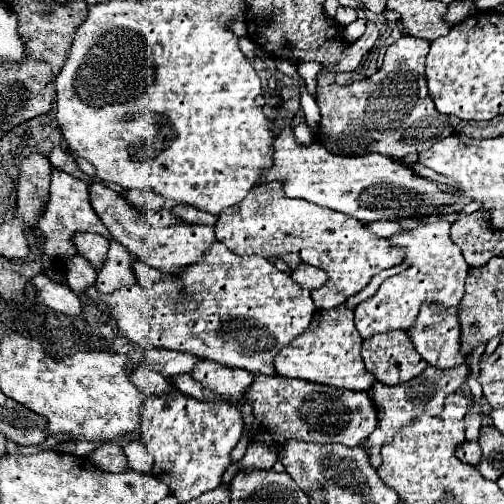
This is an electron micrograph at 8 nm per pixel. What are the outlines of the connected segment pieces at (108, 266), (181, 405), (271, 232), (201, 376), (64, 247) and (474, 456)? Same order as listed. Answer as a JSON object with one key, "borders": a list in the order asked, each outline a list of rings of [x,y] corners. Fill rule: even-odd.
{"borders":[[[[111,239],[109,255],[103,265],[103,269],[97,273],[95,287],[101,293],[111,293],[123,285],[135,285],[135,273],[133,273],[133,257],[131,253],[119,245],[115,239]]],[[[181,391],[169,395],[145,395],[141,407],[141,437],[149,445],[155,467],[153,475],[171,487],[171,495],[181,503],[197,499],[215,489],[221,475],[229,467],[229,453],[235,449],[243,433],[243,417],[239,409],[227,401],[199,401]]],[[[279,181],[257,185],[241,203],[221,211],[215,235],[241,257],[261,255],[273,259],[285,253],[299,253],[303,263],[323,269],[329,277],[327,285],[311,291],[317,309],[333,309],[345,303],[351,295],[365,289],[377,273],[401,265],[405,259],[405,251],[401,247],[395,247],[389,239],[371,233],[365,223],[351,215],[307,203],[305,199],[289,199],[283,193],[283,183]],[[241,207],[255,209],[247,211]]],[[[215,361],[197,363],[191,377],[199,381],[203,387],[211,389],[215,395],[223,395],[233,401],[239,399],[254,381],[254,375],[251,372],[225,367]]],[[[53,171],[51,175],[51,193],[49,193],[49,201],[45,207],[43,217],[39,219],[37,227],[43,231],[45,235],[45,247],[43,253],[51,255],[57,261],[65,261],[67,257],[75,255],[73,243],[71,243],[71,235],[79,233],[79,231],[99,231],[99,235],[103,237],[111,237],[107,227],[97,219],[97,213],[93,211],[91,203],[89,203],[89,183],[79,181],[63,171]]],[[[463,441],[463,443],[461,443],[461,447],[455,451],[455,455],[457,455],[463,463],[477,465],[477,463],[479,463],[479,457],[481,457],[481,447],[479,447],[479,443]]]]}

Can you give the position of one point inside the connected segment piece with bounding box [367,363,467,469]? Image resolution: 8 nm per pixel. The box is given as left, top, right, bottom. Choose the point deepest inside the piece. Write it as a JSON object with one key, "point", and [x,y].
{"point":[396,405]}

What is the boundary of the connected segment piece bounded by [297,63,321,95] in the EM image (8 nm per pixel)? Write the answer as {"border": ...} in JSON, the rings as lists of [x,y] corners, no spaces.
{"border":[[[299,63],[297,69],[299,69],[299,75],[301,75],[301,77],[305,79],[305,83],[307,83],[309,95],[313,95],[313,93],[316,92],[317,73],[321,71],[321,65],[319,65],[319,63]]]}

